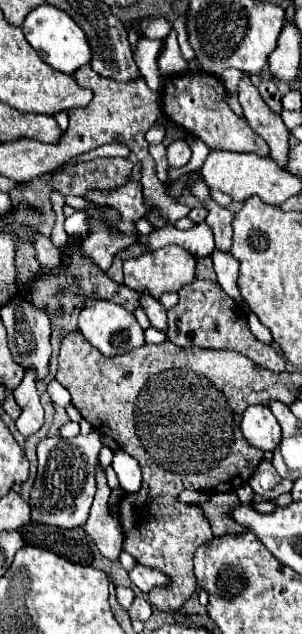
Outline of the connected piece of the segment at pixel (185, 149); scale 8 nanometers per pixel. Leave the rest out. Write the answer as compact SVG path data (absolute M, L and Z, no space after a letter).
M174 140L168 150L166 150L166 156L168 156L168 162L172 168L182 168L188 164L190 156L192 156L192 150L188 146L188 142L184 140Z

